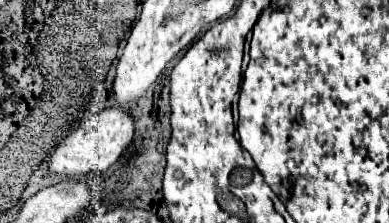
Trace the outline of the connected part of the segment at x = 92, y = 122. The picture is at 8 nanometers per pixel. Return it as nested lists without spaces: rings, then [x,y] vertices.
[[[108,107],[92,115],[54,149],[48,161],[48,175],[80,177],[94,171],[106,171],[110,165],[118,161],[122,151],[130,145],[134,137],[132,131],[134,131],[134,119],[128,113],[124,113],[120,107]]]

